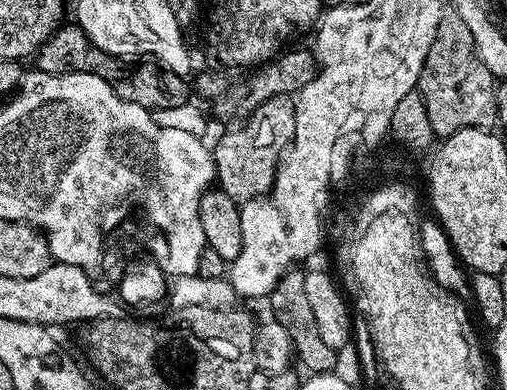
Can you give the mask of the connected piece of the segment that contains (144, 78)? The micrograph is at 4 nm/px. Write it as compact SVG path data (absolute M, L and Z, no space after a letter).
M61 24L43 42L34 55L34 66L43 74L98 76L98 80L106 80L106 84L110 84L110 88L122 100L138 104L150 112L162 108L182 108L182 104L190 101L190 82L185 75L165 70L155 60L133 60L128 56L102 52L102 48L98 48L88 39L82 27L75 24Z

